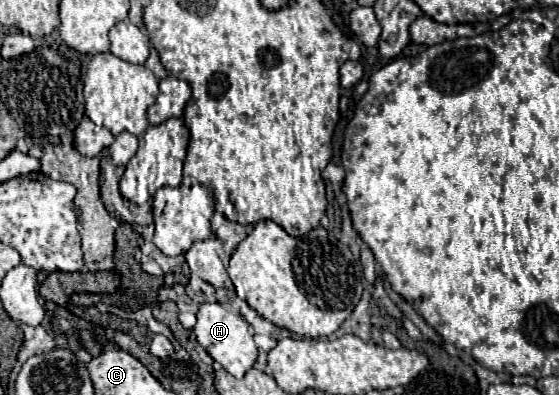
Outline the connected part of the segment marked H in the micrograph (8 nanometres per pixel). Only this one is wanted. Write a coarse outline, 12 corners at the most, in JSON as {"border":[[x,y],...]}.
{"border":[[201,304],[197,342],[235,378],[257,360],[247,320]]}

